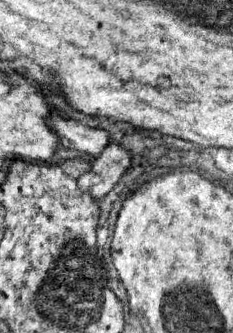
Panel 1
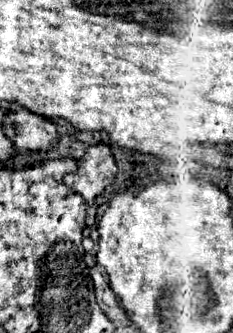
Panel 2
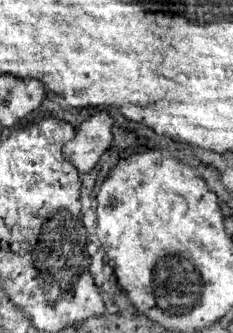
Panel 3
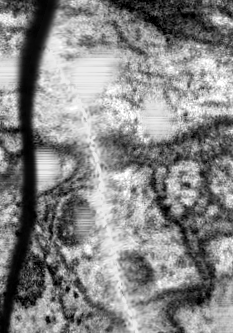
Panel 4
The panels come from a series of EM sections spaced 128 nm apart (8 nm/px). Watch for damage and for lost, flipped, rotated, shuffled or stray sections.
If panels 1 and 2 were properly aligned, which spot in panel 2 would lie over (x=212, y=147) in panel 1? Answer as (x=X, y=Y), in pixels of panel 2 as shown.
(x=201, y=136)

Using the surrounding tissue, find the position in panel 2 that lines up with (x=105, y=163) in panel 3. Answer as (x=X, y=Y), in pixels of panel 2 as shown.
(x=104, y=184)

